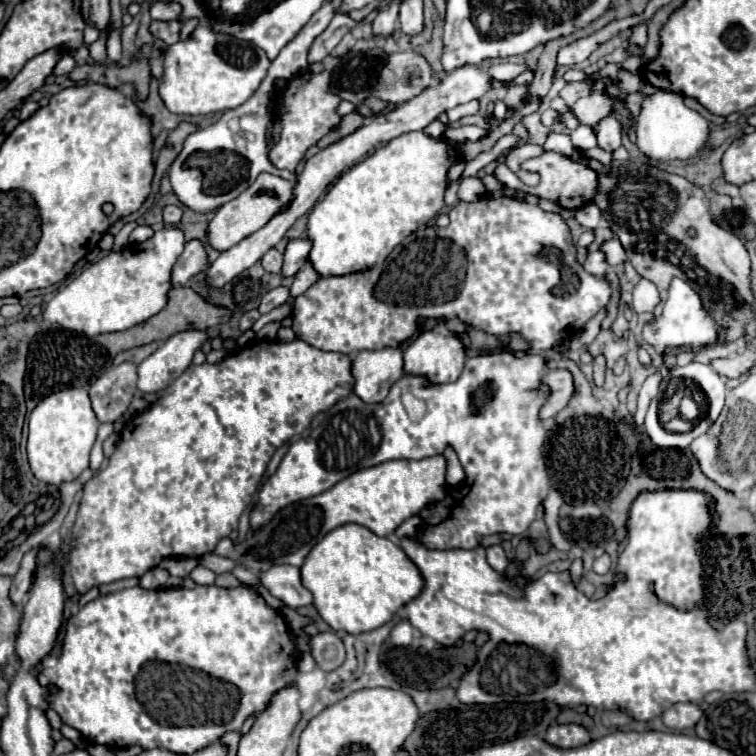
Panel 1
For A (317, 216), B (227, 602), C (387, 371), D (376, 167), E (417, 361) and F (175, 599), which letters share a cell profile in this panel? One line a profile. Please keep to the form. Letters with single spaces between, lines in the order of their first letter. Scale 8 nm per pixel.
A D
B F
C
E

